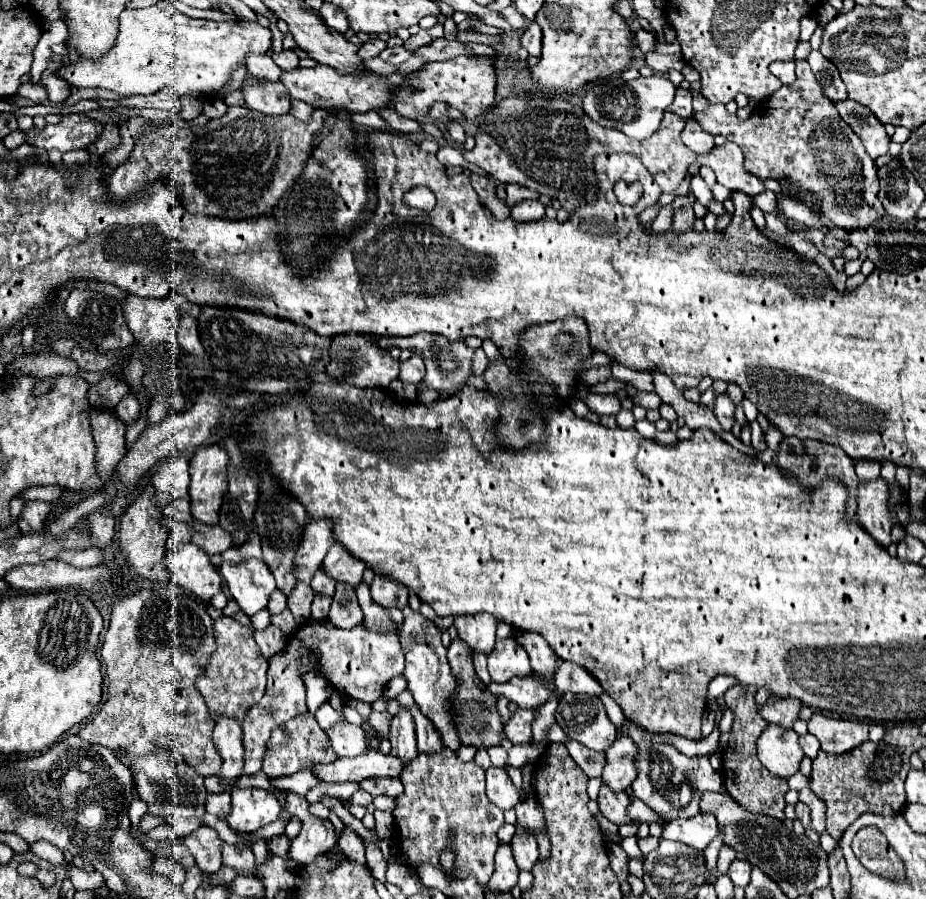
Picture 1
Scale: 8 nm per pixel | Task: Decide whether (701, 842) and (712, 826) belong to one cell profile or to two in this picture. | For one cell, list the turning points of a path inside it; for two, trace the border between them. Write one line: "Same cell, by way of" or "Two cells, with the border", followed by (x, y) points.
Same cell, by way of (707, 833)

